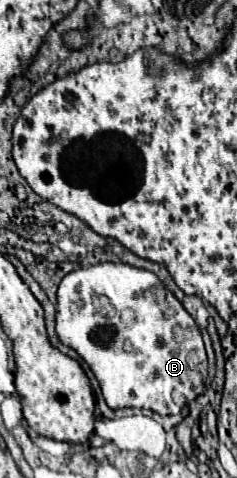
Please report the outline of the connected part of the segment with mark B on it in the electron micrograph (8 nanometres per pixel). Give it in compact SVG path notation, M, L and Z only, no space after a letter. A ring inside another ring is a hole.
M103 262L69 272L57 292L57 336L91 368L109 408L147 408L157 414L179 414L205 386L207 354L201 332L183 304L165 288L157 274L129 264Z

